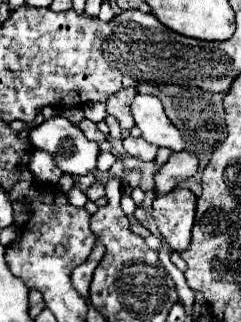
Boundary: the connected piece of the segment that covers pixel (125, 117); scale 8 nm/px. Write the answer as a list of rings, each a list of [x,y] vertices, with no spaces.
[[[126,87],[108,97],[108,101],[106,101],[108,113],[120,121],[120,127],[134,127],[134,117],[132,117],[130,105],[136,95],[138,95],[136,87]]]

